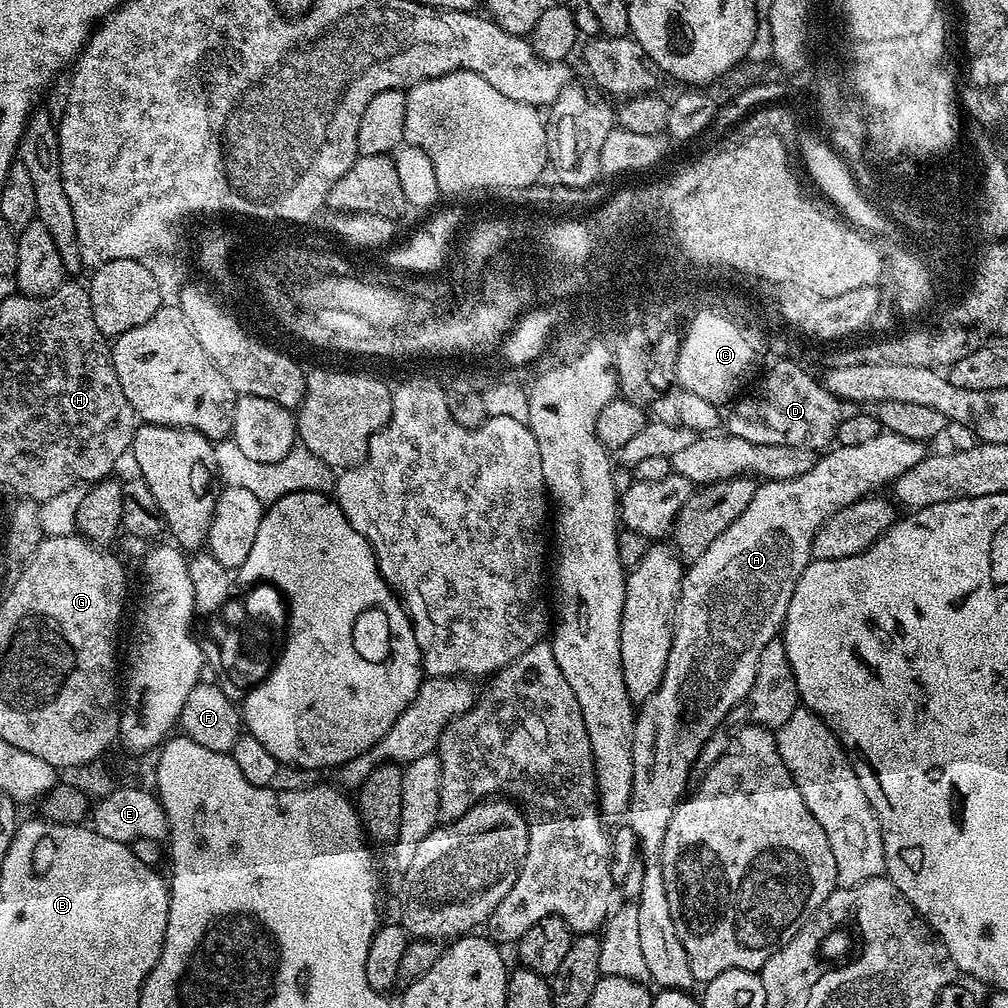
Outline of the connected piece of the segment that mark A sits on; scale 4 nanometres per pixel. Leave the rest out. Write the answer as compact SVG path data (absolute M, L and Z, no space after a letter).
M883 430L878 434L878 438L859 444L859 446L833 447L827 454L821 455L819 459L817 459L815 466L810 470L806 470L806 474L798 474L798 478L790 478L789 480L770 480L761 483L756 489L754 498L750 498L750 506L746 506L746 510L742 510L742 514L738 514L738 518L734 518L734 522L730 522L730 526L726 526L726 530L722 530L722 534L718 534L718 538L714 538L713 544L708 547L706 554L702 554L702 558L698 558L694 563L687 565L684 581L680 587L680 605L676 608L676 633L672 639L670 658L666 662L666 674L662 678L662 682L658 686L658 690L655 694L644 701L643 704L639 705L638 711L636 712L636 725L634 726L634 738L632 739L632 761L634 762L632 797L628 803L626 813L626 819L628 819L626 820L627 827L634 830L639 851L643 856L642 863L644 865L642 890L636 902L638 910L639 943L640 946L642 946L646 969L649 971L648 980L651 981L651 983L656 983L657 985L655 987L657 989L678 988L688 990L691 989L694 984L692 971L690 970L690 962L686 958L686 946L682 946L682 938L678 938L678 930L674 926L674 914L670 914L670 898L666 898L666 878L662 874L660 851L662 850L662 842L666 838L666 826L670 822L670 818L674 814L677 804L685 799L686 793L689 791L688 779L692 776L692 767L695 766L696 759L699 758L700 751L704 748L704 743L715 734L716 727L727 718L728 711L730 711L735 704L743 705L745 701L747 701L748 691L754 686L754 678L758 670L758 662L762 658L762 650L770 641L777 639L778 633L783 629L786 610L790 606L790 598L794 594L794 586L798 586L798 578L802 578L802 570L806 570L806 566L812 560L814 534L818 534L820 527L834 514L838 514L838 510L850 506L855 500L865 499L869 494L875 493L872 492L875 488L880 488L883 484L884 487L891 485L892 481L897 480L902 474L906 474L906 470L910 470L910 466L918 466L918 462L922 462L922 458L925 454L925 441L902 438L898 434L885 432Z

